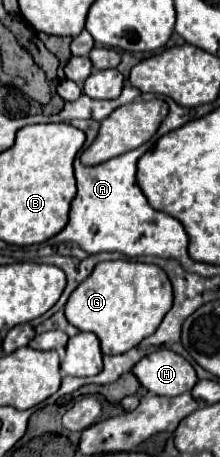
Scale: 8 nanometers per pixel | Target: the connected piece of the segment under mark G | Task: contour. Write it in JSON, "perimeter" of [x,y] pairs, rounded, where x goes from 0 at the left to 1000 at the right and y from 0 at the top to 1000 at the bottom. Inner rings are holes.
{"perimeter":[[[468,571],[295,663],[295,694],[359,724],[441,733],[477,777],[541,777],[705,729],[759,676],[786,667],[786,637],[741,589],[623,571]]]}

